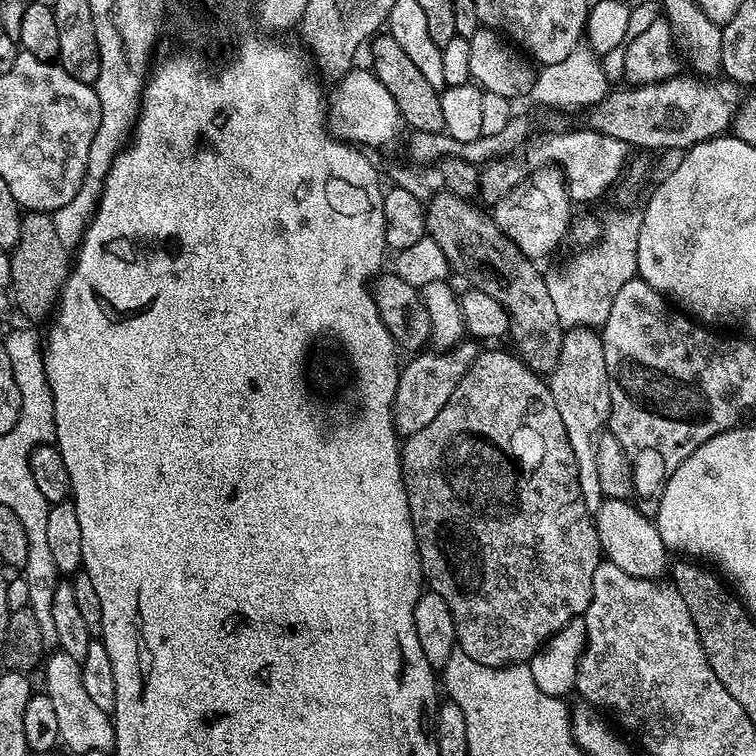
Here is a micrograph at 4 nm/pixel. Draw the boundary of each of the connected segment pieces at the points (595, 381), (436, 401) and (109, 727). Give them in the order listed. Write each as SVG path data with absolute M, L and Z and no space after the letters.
M573 327L565 331L556 369L550 373L550 387L554 406L558 406L558 414L562 417L562 426L566 426L566 438L570 442L570 450L574 450L574 462L578 466L578 486L582 490L582 498L589 512L600 509L603 497L602 486L598 482L598 438L605 431L608 415L612 412L610 406L610 382L606 374L606 358L604 357L604 341L591 327Z
M464 338L447 350L421 351L409 359L412 361L408 365L405 363L401 367L398 390L392 403L392 420L396 423L397 433L401 437L418 434L422 426L430 426L430 422L438 418L438 410L442 410L442 406L450 402L450 394L454 394L458 382L462 382L466 370L470 370L470 366L476 361L478 348L475 346L477 347L471 339Z
M61 650L54 652L53 656L51 653L42 664L43 691L50 698L51 704L54 705L54 714L58 718L60 744L63 747L68 747L70 751L80 752L80 754L86 754L90 750L98 750L101 754L108 754L108 751L111 748L113 751L118 744L118 732L114 727L113 717L107 711L99 709L88 695L83 685L81 663L70 658Z

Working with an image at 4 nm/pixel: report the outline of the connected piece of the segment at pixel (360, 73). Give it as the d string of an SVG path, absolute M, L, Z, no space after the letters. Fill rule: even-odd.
M353 67L351 72L339 80L335 88L336 93L333 96L331 93L330 103L327 105L328 126L335 139L368 149L384 148L399 138L402 121L398 106L394 106L390 90L386 90L382 82L378 82L371 70L367 67Z

